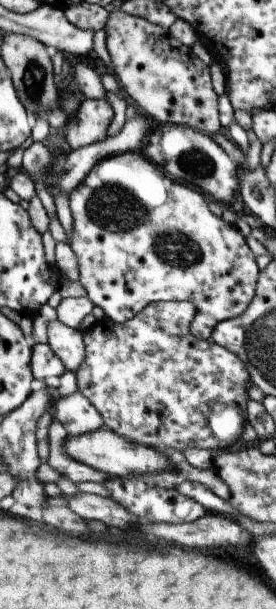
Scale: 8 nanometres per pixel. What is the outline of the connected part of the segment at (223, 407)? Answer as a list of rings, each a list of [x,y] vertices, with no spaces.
[[[159,301],[152,302],[145,306],[139,314],[134,315],[128,321],[120,324],[113,322],[107,315],[95,321],[93,326],[89,326],[83,333],[83,342],[85,342],[85,364],[81,366],[77,372],[74,372],[76,389],[89,399],[89,402],[95,406],[97,412],[101,414],[104,420],[104,427],[115,434],[122,436],[129,441],[133,441],[143,446],[152,447],[169,447],[179,452],[187,450],[187,448],[207,449],[214,453],[223,449],[229,449],[242,436],[245,424],[247,424],[247,402],[249,402],[249,389],[253,386],[249,370],[245,366],[245,362],[241,362],[241,358],[237,358],[237,354],[229,352],[223,346],[219,346],[213,342],[211,338],[205,340],[203,338],[195,338],[191,334],[191,322],[195,318],[197,310],[191,302],[179,301]]]

